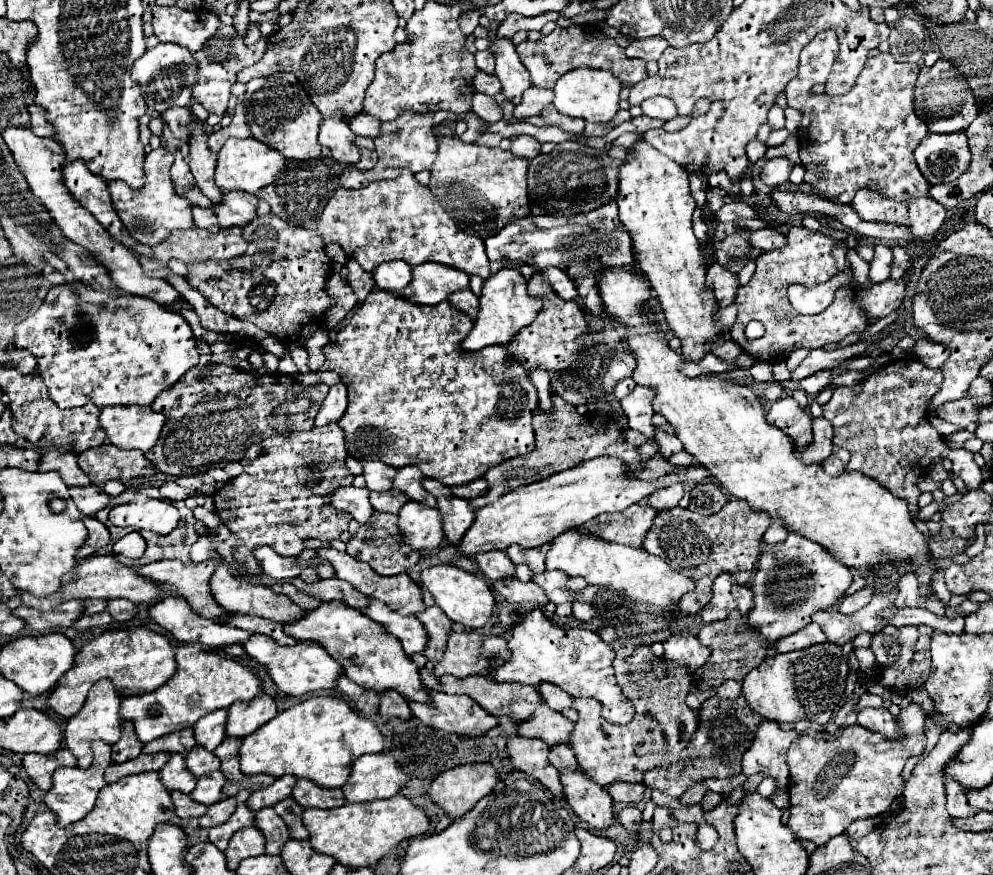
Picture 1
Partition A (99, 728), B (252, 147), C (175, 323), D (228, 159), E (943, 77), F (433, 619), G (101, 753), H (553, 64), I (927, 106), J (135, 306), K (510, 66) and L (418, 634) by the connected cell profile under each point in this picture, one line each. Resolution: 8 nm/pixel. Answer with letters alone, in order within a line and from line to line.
A
B D
C J
E I
F
G
H
K
L

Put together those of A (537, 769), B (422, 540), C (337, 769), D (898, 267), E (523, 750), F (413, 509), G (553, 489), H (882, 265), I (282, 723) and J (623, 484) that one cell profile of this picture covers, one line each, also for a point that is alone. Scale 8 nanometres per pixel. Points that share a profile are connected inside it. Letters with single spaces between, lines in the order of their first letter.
A E
B F
C I
D
G J
H

